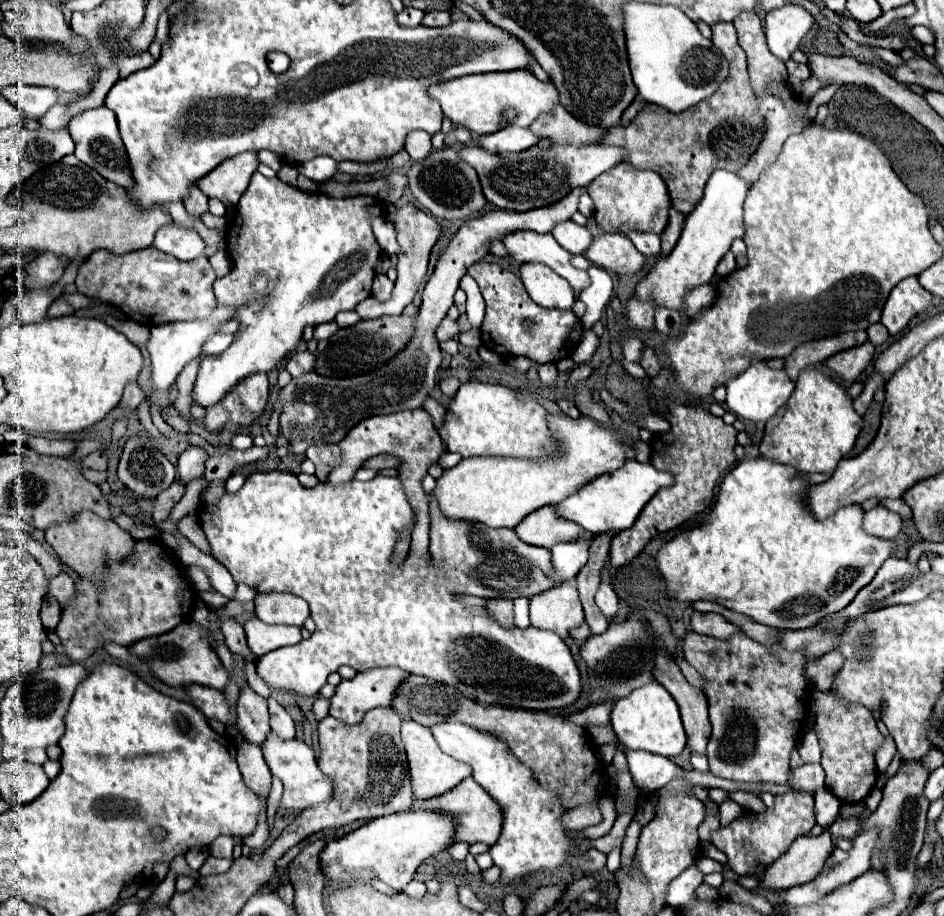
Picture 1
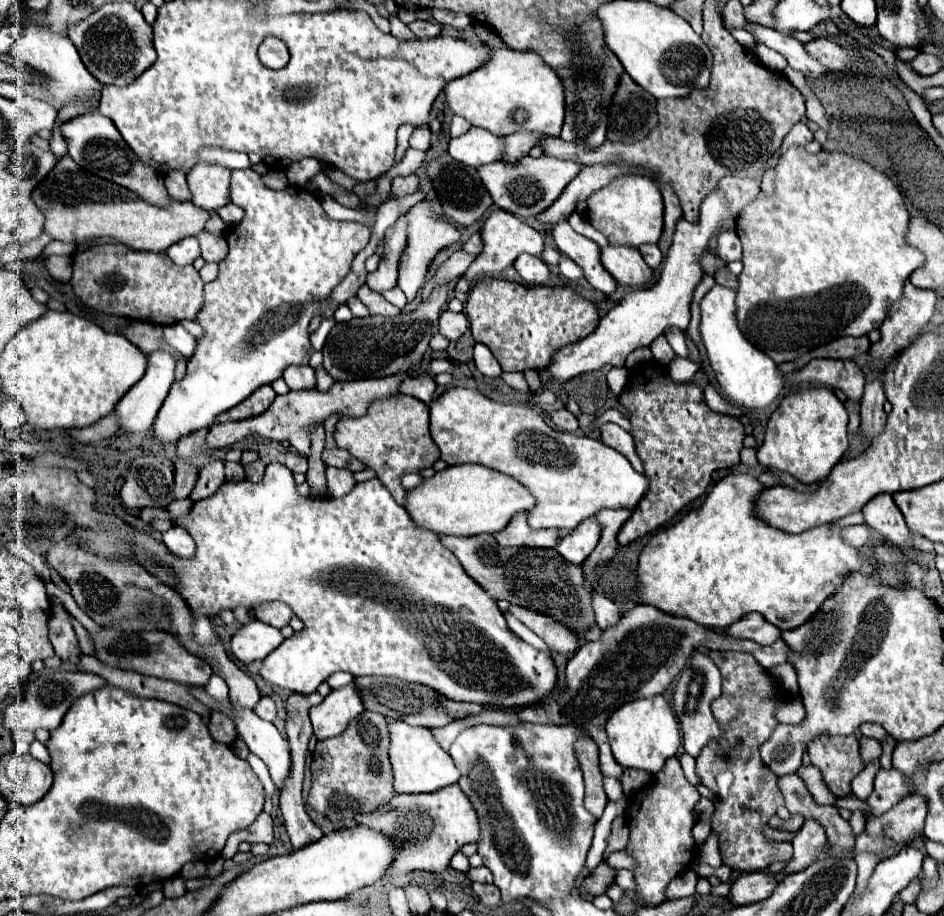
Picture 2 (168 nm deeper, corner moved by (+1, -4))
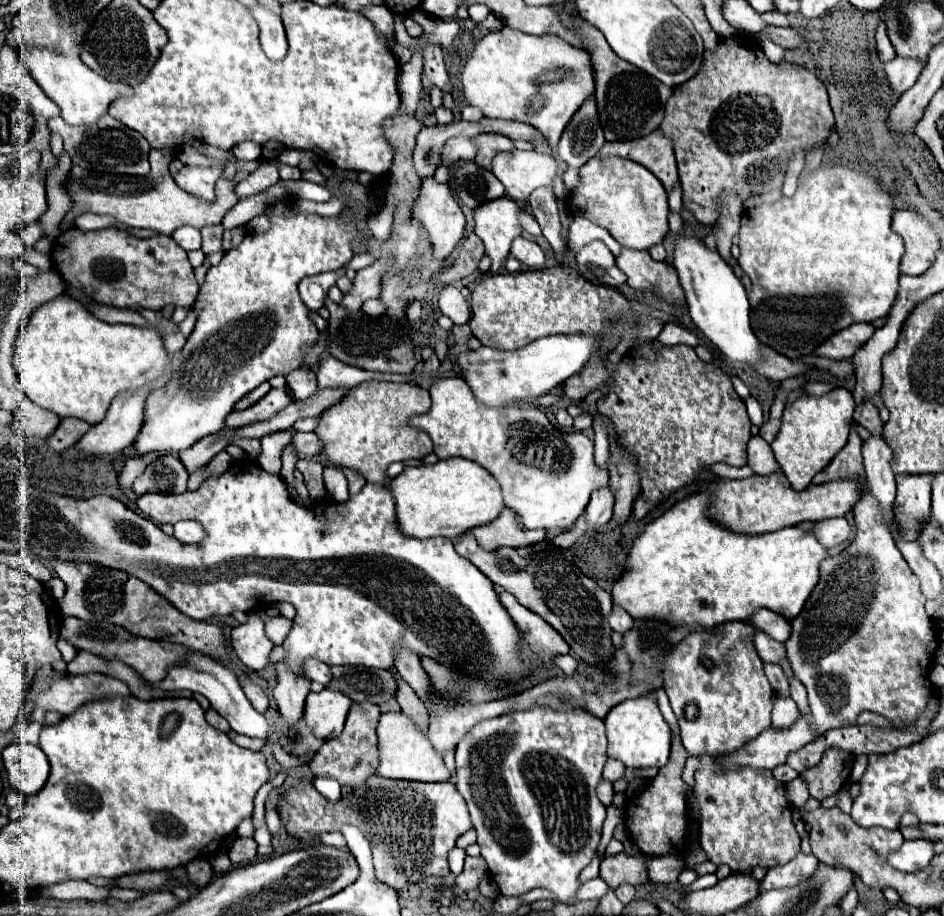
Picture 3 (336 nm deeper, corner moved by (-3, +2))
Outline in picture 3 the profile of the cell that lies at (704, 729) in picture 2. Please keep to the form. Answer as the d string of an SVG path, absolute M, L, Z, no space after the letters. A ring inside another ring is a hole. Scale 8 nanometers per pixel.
M725 622L713 632L691 632L661 660L663 690L679 720L681 740L691 756L721 756L739 750L771 726L773 688L753 646L755 626ZM727 664L727 676L723 666Z

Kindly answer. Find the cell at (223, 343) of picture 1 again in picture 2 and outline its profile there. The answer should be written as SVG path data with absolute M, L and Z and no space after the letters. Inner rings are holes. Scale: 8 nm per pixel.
M171 324L171 326L163 326L163 340L167 344L171 344L173 348L177 348L185 358L195 354L195 346L197 346L197 338L191 336L181 324Z

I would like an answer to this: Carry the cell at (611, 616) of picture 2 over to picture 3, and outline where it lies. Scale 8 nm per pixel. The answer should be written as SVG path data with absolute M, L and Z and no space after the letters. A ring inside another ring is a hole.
M613 606L613 612L609 614L609 624L611 624L611 628L615 632L625 634L625 632L629 632L633 628L633 618L625 610L621 610L619 606Z

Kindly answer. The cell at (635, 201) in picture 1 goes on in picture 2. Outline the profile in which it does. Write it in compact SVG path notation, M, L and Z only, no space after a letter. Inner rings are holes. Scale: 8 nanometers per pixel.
M623 174L611 180L605 188L595 192L589 200L589 212L587 220L593 228L597 228L609 244L627 242L629 246L641 246L641 244L655 244L663 230L663 196L659 192L659 186L649 178L641 174Z

